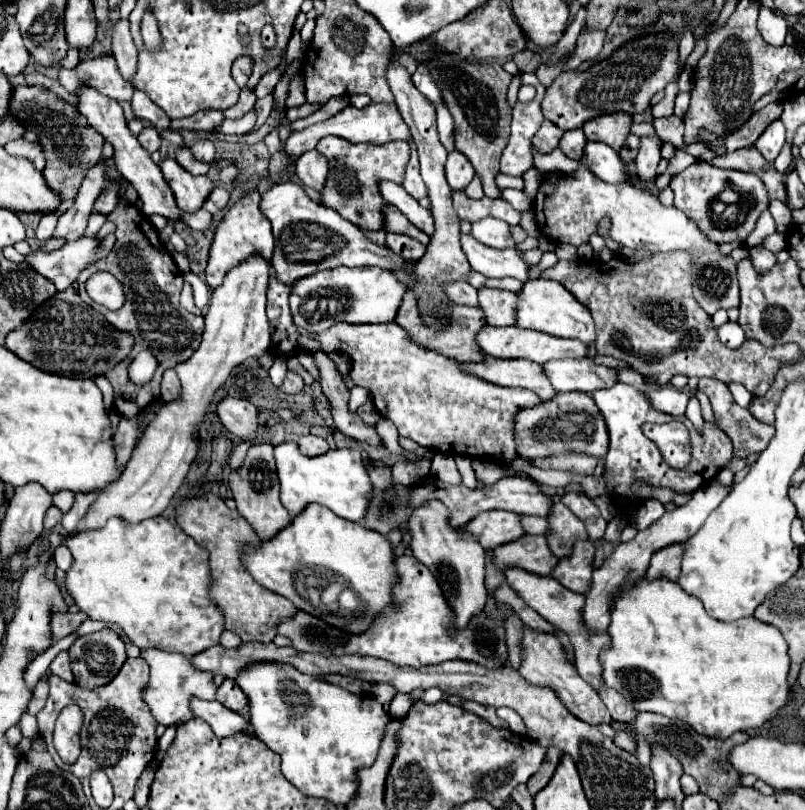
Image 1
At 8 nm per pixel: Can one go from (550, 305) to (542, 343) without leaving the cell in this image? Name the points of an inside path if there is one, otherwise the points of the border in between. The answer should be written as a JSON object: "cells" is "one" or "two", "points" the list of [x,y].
{"cells":"two","points":[[516,325],[520,326],[521,328],[536,330],[540,333],[550,334],[551,336],[556,336],[557,338],[577,339],[588,345]]}

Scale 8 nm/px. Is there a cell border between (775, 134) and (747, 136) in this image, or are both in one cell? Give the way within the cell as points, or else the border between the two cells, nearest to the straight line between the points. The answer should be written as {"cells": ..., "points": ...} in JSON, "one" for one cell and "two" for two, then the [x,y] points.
{"cells":"two","points":[[754,146],[757,143],[757,140],[763,135],[763,132],[773,122],[775,122],[775,120],[780,119]]}

